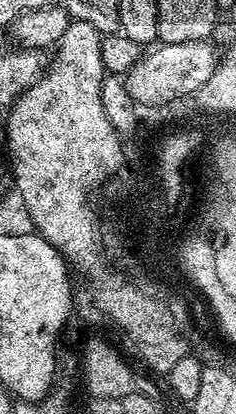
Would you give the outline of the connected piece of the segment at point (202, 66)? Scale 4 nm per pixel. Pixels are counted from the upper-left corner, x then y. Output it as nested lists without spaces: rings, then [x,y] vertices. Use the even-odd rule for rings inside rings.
[[[203,40],[161,44],[149,50],[154,50],[154,52],[147,53],[145,57],[142,55],[123,80],[134,105],[140,106],[142,109],[160,109],[161,104],[181,100],[184,96],[192,97],[219,67],[219,52],[217,54],[211,45],[212,43]]]

